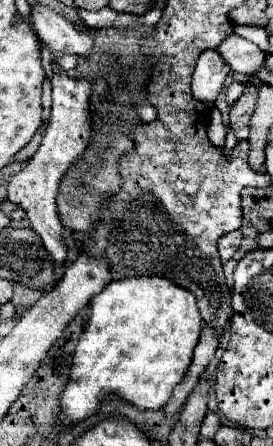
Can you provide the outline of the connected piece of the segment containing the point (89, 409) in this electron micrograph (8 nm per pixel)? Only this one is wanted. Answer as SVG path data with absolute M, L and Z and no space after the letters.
M147 275L147 277L123 277L111 281L99 295L91 299L91 315L75 349L75 357L69 373L71 381L67 383L61 395L63 415L59 417L55 429L59 429L61 423L67 425L71 421L81 421L93 415L99 407L99 401L107 393L119 393L123 399L131 401L137 407L147 407L147 409L163 407L171 397L171 391L183 379L183 373L191 365L193 349L201 335L201 323L203 319L197 309L197 299L191 295L191 291L179 287L177 283L165 277Z

